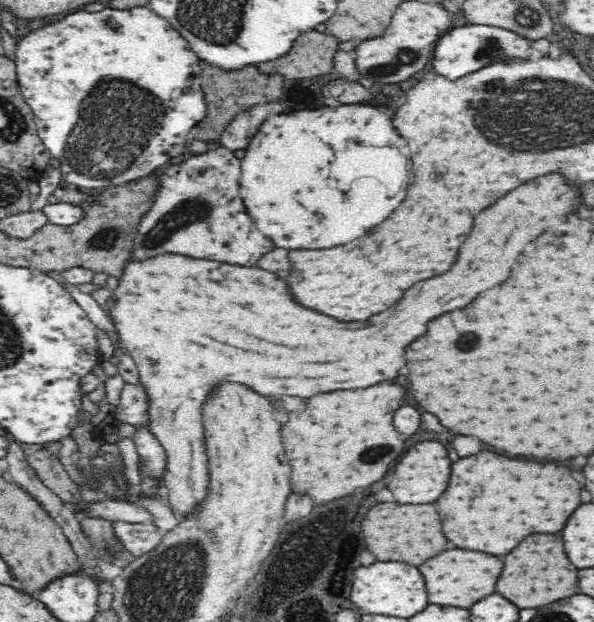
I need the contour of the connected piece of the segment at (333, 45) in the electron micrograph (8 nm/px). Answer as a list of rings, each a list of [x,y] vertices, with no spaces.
[[[308,31],[302,36],[297,38],[295,45],[292,46],[292,50],[286,56],[277,58],[276,61],[272,61],[272,64],[264,66],[260,63],[260,72],[264,74],[274,74],[274,72],[282,75],[286,79],[300,80],[300,78],[314,78],[314,76],[324,76],[324,74],[330,74],[335,70],[334,58],[338,52],[338,46],[340,41],[332,35],[322,33],[319,31]]]

